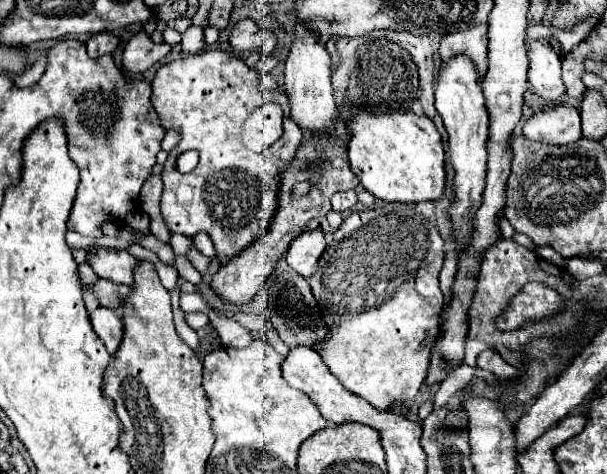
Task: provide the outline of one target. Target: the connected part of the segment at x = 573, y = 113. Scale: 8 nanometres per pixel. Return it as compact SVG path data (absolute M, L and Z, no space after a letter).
M550 103L526 121L522 133L532 141L548 145L574 143L582 135L580 111L570 103Z

